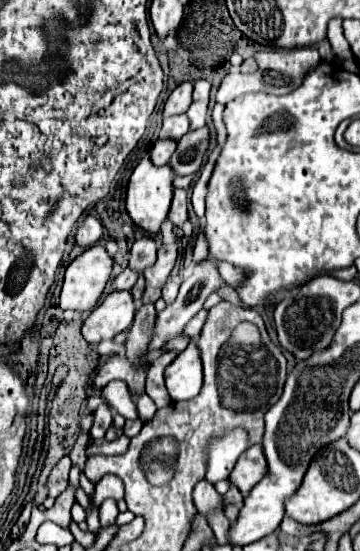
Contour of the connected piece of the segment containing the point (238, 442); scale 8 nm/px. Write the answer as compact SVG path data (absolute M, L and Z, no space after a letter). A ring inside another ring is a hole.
M242 428L226 432L218 438L212 438L208 444L208 472L206 480L216 484L218 480L226 480L238 460L238 456L250 446L248 434Z

